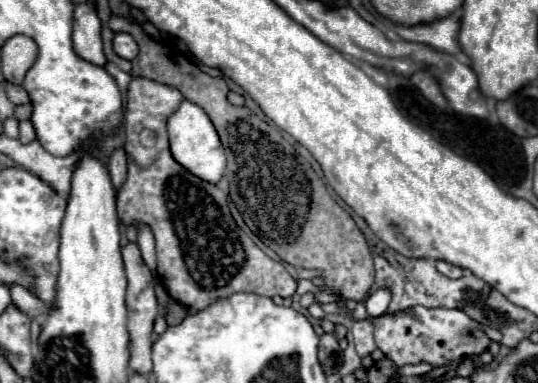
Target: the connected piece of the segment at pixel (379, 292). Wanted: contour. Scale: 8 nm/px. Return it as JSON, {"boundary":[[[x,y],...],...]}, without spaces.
{"boundary":[[[380,287],[376,289],[368,301],[366,301],[366,309],[368,309],[368,315],[370,317],[380,317],[388,311],[388,305],[390,305],[390,289],[388,287]]]}

